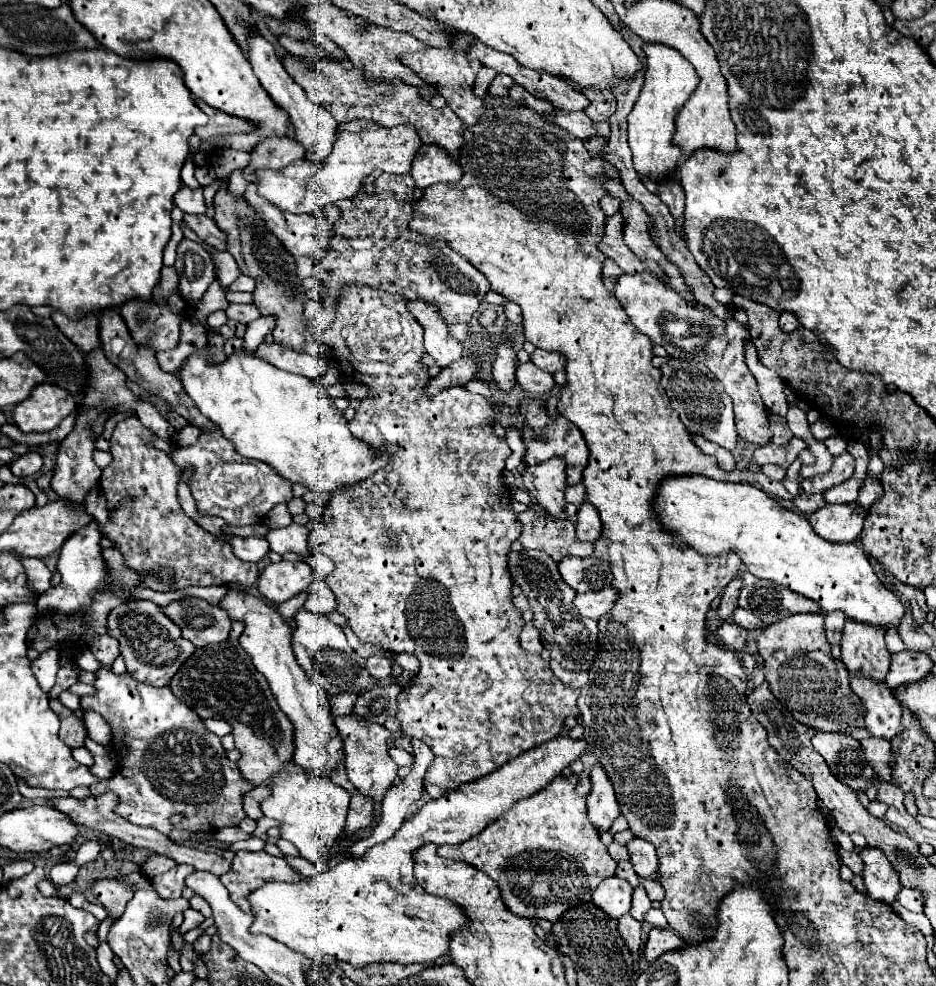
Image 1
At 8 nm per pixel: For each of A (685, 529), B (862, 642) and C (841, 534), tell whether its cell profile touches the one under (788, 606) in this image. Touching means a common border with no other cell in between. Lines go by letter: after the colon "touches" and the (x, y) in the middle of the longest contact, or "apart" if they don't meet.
A: touches (799, 594)
B: apart
C: apart

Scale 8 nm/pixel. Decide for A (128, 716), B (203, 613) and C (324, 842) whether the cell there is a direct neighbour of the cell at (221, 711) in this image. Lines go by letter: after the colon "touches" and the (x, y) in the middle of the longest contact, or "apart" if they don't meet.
A: touches (185, 703)
B: touches (212, 643)
C: touches (277, 771)

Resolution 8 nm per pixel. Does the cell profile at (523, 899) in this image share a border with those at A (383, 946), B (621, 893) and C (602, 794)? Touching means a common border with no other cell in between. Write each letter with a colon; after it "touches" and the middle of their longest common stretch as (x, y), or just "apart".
A: touches (482, 829)
B: touches (598, 883)
C: touches (587, 806)

